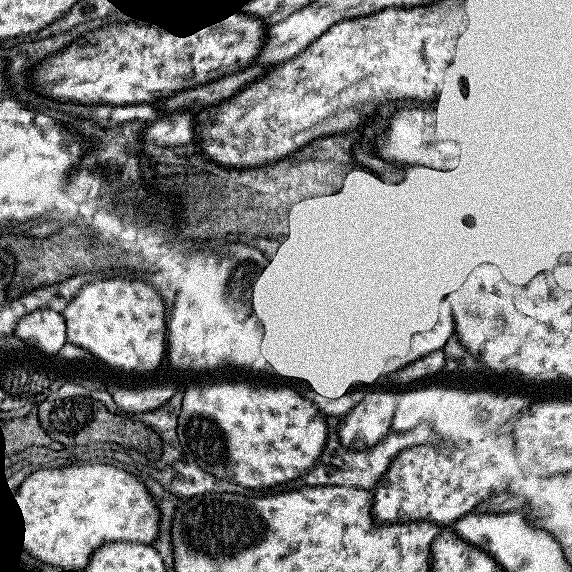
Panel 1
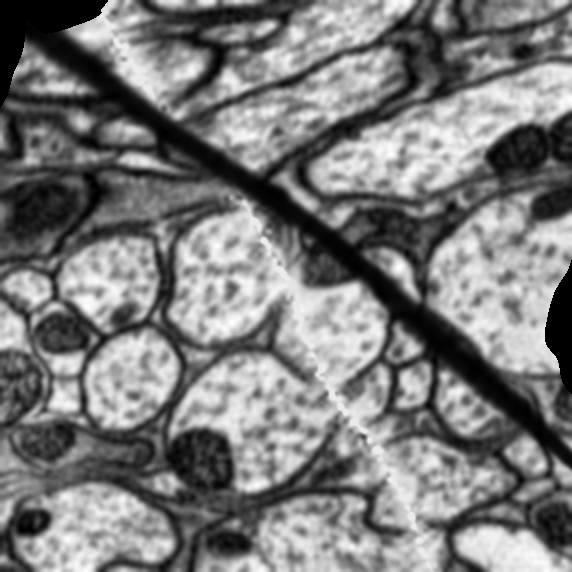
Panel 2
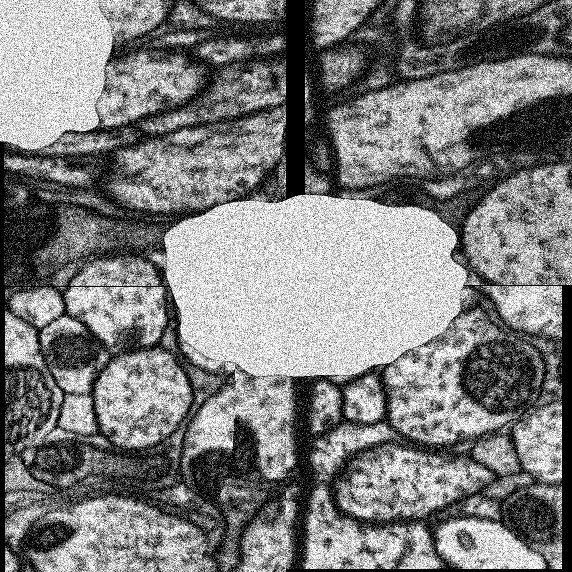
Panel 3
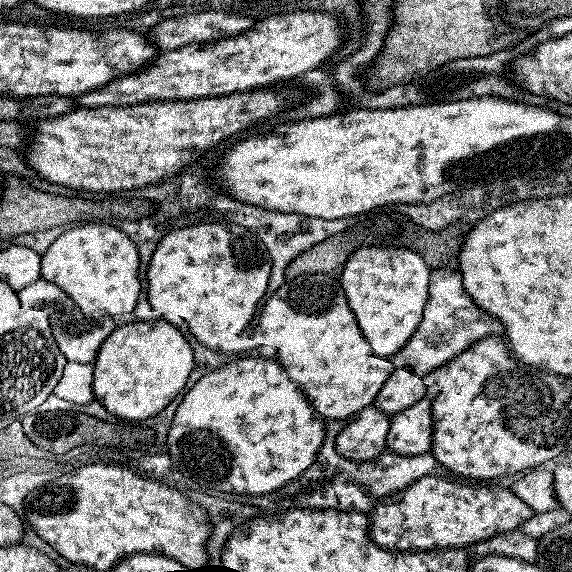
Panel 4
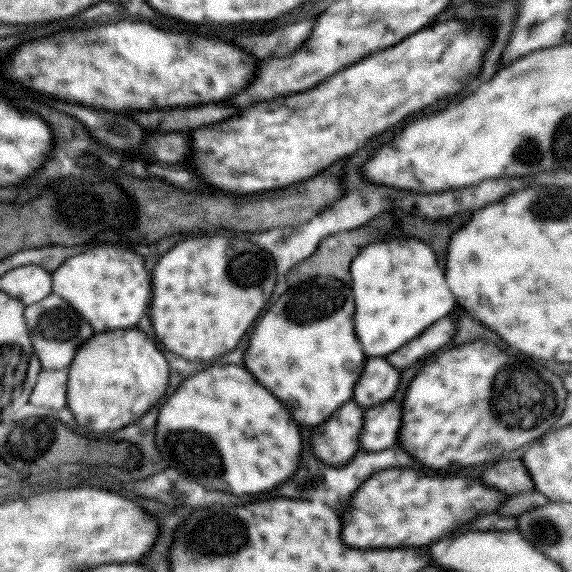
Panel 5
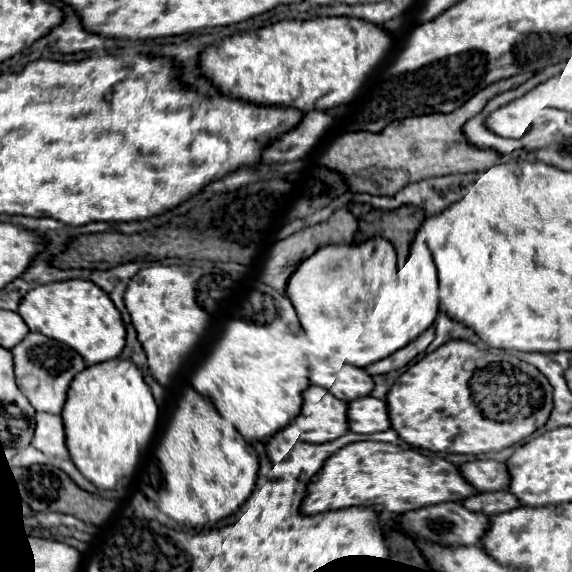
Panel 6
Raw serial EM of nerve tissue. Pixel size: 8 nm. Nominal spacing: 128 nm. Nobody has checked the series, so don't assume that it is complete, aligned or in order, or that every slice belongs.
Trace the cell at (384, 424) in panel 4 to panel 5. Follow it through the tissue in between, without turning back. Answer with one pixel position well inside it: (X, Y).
(338, 441)

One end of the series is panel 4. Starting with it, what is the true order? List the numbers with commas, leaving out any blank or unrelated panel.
4, 3, 2, 5, 1, 6

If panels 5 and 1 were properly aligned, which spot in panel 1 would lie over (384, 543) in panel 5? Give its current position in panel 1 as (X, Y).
(418, 517)

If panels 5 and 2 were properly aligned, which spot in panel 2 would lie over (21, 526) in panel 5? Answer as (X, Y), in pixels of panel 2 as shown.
(37, 520)

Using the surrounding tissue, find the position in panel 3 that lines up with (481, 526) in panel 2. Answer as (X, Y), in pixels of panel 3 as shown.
(449, 521)

